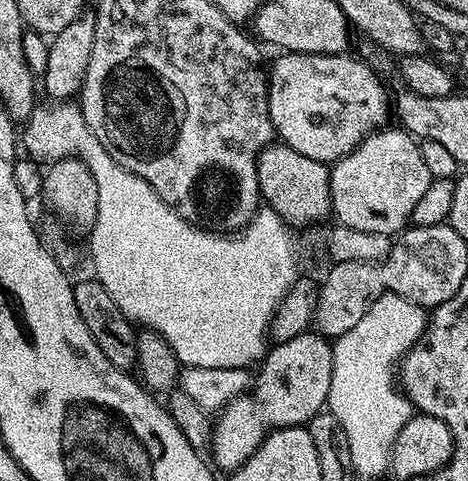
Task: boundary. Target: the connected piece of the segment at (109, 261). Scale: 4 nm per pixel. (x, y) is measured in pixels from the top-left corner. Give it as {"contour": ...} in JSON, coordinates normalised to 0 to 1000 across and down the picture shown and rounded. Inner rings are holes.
{"contour":[[[113,208],[103,216],[111,218],[94,218],[94,214],[79,216],[68,237],[60,241],[47,277],[49,283],[51,277],[60,283],[60,318],[73,333],[109,339],[113,335],[126,335],[130,326],[169,326],[171,333],[184,339],[184,347],[192,347],[192,356],[209,380],[209,447],[192,478],[192,491],[197,491],[192,497],[192,530],[201,551],[203,568],[199,570],[203,578],[218,588],[226,605],[241,615],[244,630],[250,630],[254,642],[274,659],[276,667],[288,672],[293,678],[316,674],[308,678],[314,678],[323,690],[340,692],[342,699],[355,705],[355,713],[372,730],[372,738],[382,746],[387,761],[393,761],[393,765],[385,769],[380,807],[406,821],[406,827],[415,830],[417,838],[423,838],[423,844],[432,850],[442,854],[468,854],[476,850],[479,844],[489,842],[500,827],[532,815],[534,775],[530,784],[530,765],[536,763],[538,757],[545,761],[575,723],[575,676],[581,669],[581,659],[588,655],[590,642],[605,628],[605,617],[620,605],[635,576],[643,574],[641,518],[632,511],[630,489],[624,486],[630,484],[626,470],[618,468],[611,459],[600,459],[583,435],[558,430],[547,437],[547,445],[538,449],[534,464],[506,482],[457,484],[451,476],[423,476],[417,468],[408,468],[404,459],[378,447],[303,370],[286,364],[278,356],[269,356],[269,347],[254,343],[252,337],[233,322],[226,306],[218,306],[218,297],[209,297],[209,289],[184,264],[184,247],[175,239],[171,220],[160,208]],[[479,742],[513,742],[513,767],[504,767],[504,751],[496,751],[496,767],[491,763],[470,763],[470,751],[479,751]],[[444,751],[462,751],[462,763],[444,763]]]}

